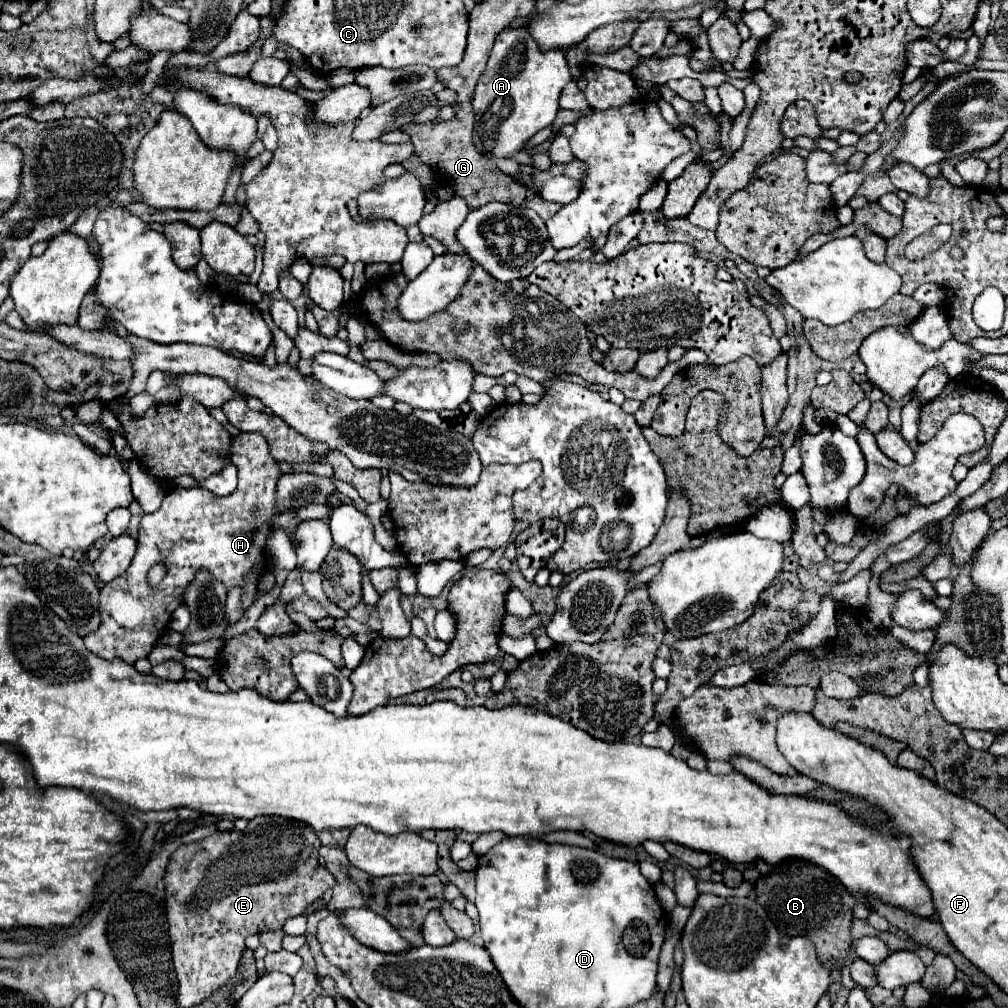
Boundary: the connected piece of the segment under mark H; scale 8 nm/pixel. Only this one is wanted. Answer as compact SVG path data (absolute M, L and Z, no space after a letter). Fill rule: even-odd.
M239 433L237 437L231 437L231 447L227 453L223 453L225 459L229 459L237 469L239 469L239 489L235 489L233 495L229 497L215 497L207 489L183 489L175 487L169 489L161 507L155 513L149 513L141 521L139 529L139 539L137 539L137 553L129 565L129 569L113 579L111 583L101 587L101 601L99 601L99 613L101 613L101 625L95 633L89 633L85 637L85 647L93 651L95 655L111 661L111 659L123 659L125 663L133 665L137 659L147 657L153 649L153 643L163 635L165 625L171 619L171 613L183 605L183 591L185 587L195 579L195 573L199 569L209 571L215 575L217 581L225 585L227 591L233 587L243 587L245 577L251 573L261 575L267 569L267 539L275 529L283 529L291 543L295 543L295 529L299 527L301 519L297 517L295 509L285 509L277 511L277 497L275 497L275 487L283 471L279 469L279 463L271 457L269 453L269 443L265 441L263 435L259 433ZM163 563L167 567L167 573L159 585L149 585L147 583L147 571ZM127 615L137 615L133 625L127 625L129 619Z

